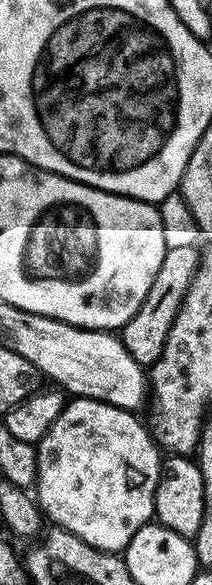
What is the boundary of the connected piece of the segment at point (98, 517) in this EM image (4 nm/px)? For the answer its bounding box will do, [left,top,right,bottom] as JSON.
[34,398,162,553]

